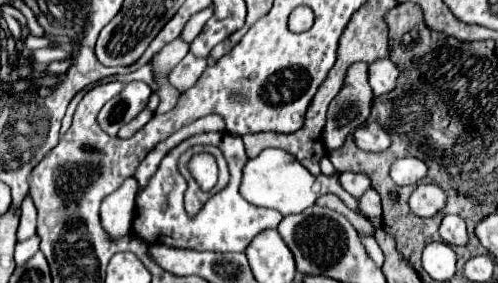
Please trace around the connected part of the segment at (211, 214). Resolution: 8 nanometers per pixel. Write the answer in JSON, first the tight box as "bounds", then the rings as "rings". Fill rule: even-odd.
{"bounds":[132,132,282,252],"rings":[[[214,132],[214,134],[198,134],[182,144],[178,144],[174,150],[170,150],[164,160],[160,162],[156,174],[150,178],[146,188],[136,196],[136,216],[132,218],[132,236],[140,238],[148,244],[164,244],[168,248],[180,248],[180,250],[212,250],[212,252],[244,252],[250,240],[266,230],[276,228],[282,220],[282,214],[268,208],[256,208],[248,204],[240,192],[240,178],[242,168],[246,164],[248,156],[242,146],[242,138],[234,136],[230,132]],[[192,144],[220,144],[220,150],[226,156],[228,168],[230,168],[230,182],[224,190],[210,196],[210,200],[202,206],[202,210],[196,216],[188,216],[184,210],[184,190],[186,180],[180,176],[176,162],[180,154],[190,148]]]}

